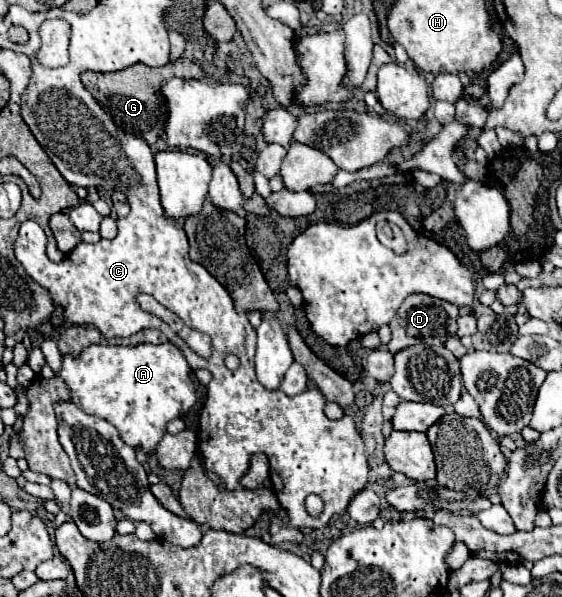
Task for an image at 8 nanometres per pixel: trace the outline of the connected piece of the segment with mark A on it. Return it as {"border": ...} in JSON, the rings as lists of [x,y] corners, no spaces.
{"border":[[[174,343],[134,347],[88,345],[80,355],[64,355],[58,375],[68,383],[72,401],[88,415],[110,421],[122,441],[134,449],[152,453],[172,419],[184,417],[196,403],[196,387],[186,357]]]}

